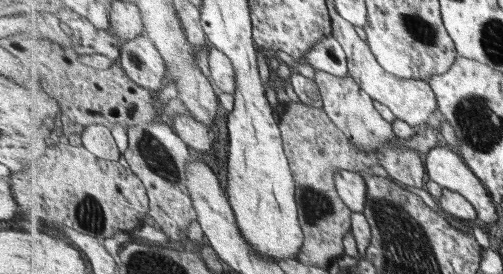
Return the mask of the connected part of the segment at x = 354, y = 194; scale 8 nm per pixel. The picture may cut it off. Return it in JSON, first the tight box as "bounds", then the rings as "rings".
{"bounds":[336,170,369,213],"rings":[[[348,170],[336,171],[336,189],[353,213],[366,210],[369,192],[362,175]]]}

